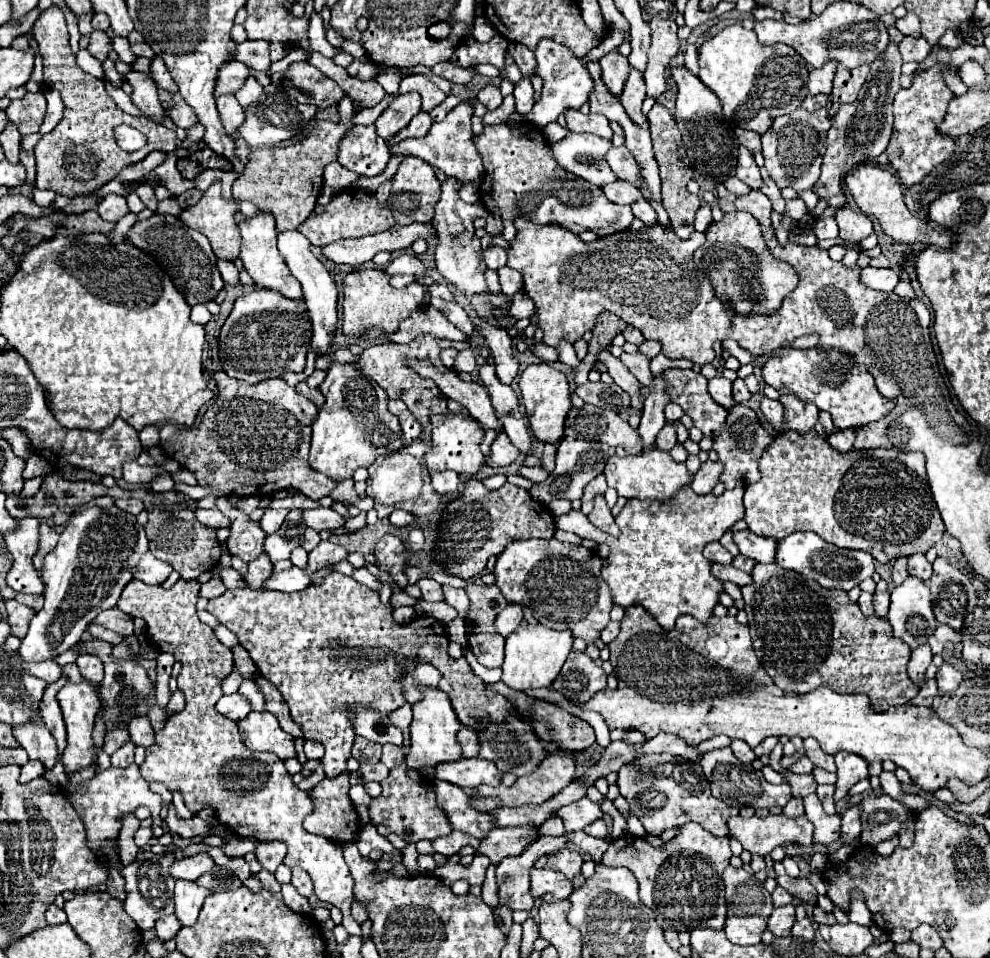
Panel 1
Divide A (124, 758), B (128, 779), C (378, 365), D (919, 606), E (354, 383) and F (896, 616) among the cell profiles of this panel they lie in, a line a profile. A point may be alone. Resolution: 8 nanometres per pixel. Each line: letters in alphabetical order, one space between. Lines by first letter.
A
B
C
D F
E

